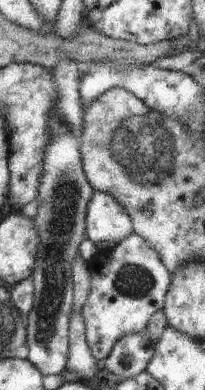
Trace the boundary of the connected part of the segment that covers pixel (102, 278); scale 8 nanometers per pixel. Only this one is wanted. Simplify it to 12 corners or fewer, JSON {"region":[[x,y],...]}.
{"region":[[134,232],[87,263],[80,312],[103,362],[146,333],[171,274]]}

